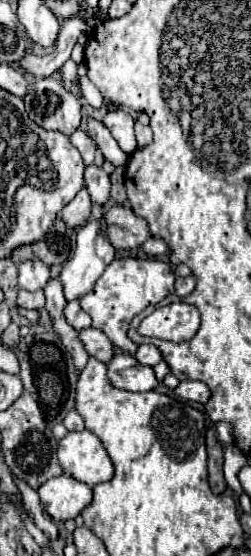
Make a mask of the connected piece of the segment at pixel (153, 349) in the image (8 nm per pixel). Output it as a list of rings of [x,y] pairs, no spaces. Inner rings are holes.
[[[140,345],[138,351],[136,351],[136,359],[142,365],[154,367],[158,361],[162,361],[162,353],[160,353],[160,349],[156,345]]]

